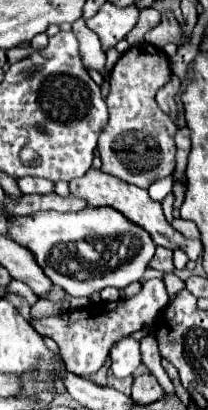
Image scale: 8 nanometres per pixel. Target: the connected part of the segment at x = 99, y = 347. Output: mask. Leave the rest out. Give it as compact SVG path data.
M155 278L155 280L147 280L143 284L141 292L133 298L119 298L117 302L89 304L87 306L89 310L87 308L71 310L71 312L63 312L59 316L31 320L31 324L41 336L49 336L57 342L61 358L69 372L73 372L77 376L89 376L105 364L109 350L113 348L113 344L117 340L121 340L121 336L129 336L129 334L137 332L143 324L155 322L167 302L169 302L169 296L167 296L165 284L163 284L163 280Z

